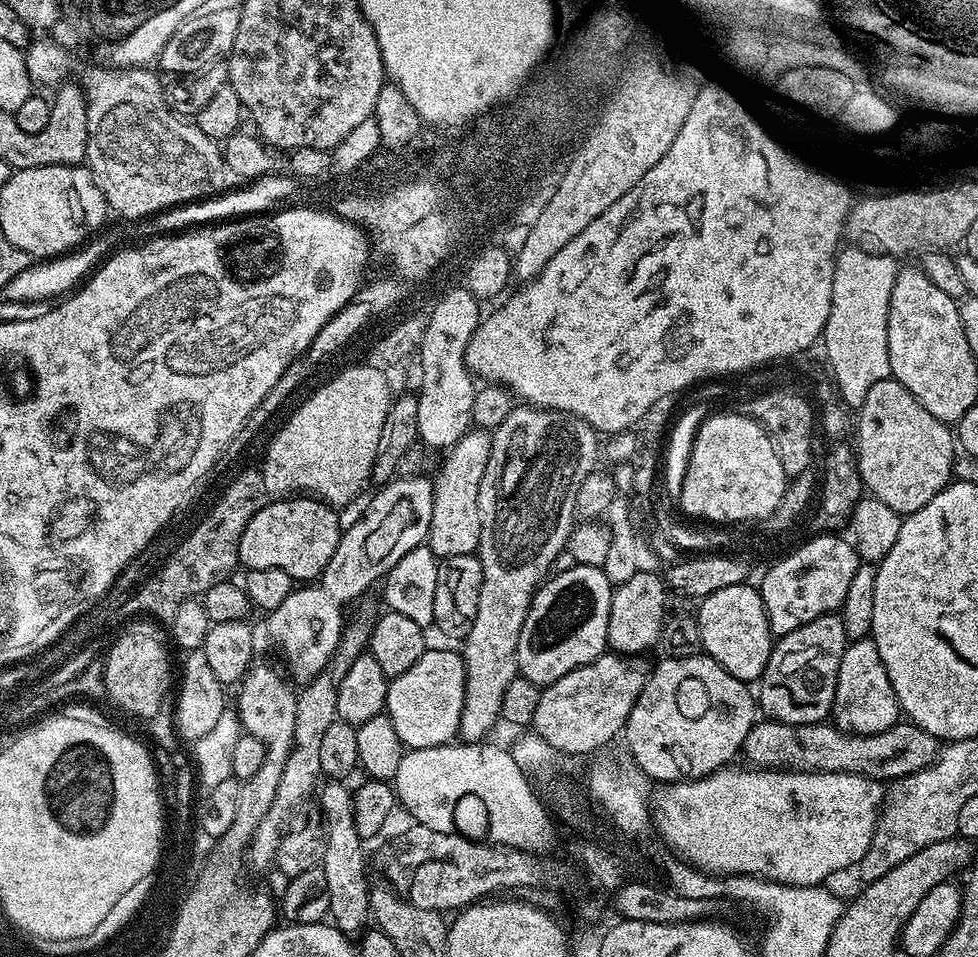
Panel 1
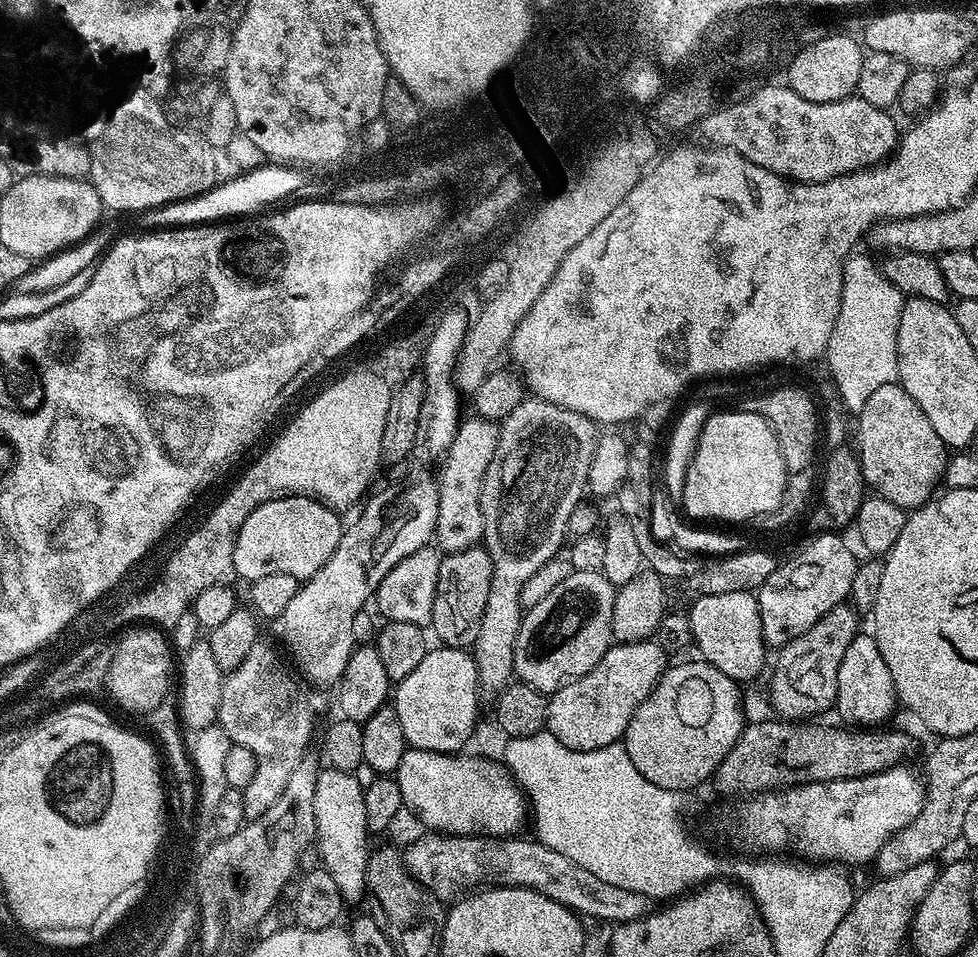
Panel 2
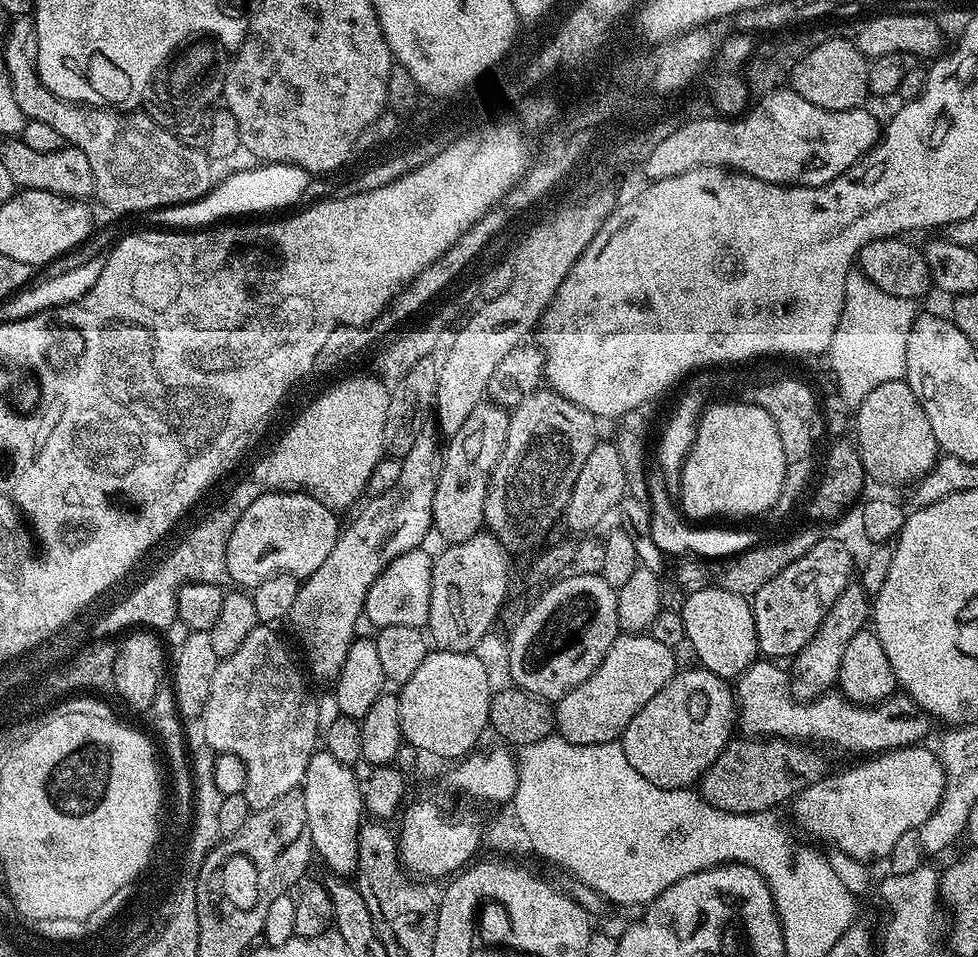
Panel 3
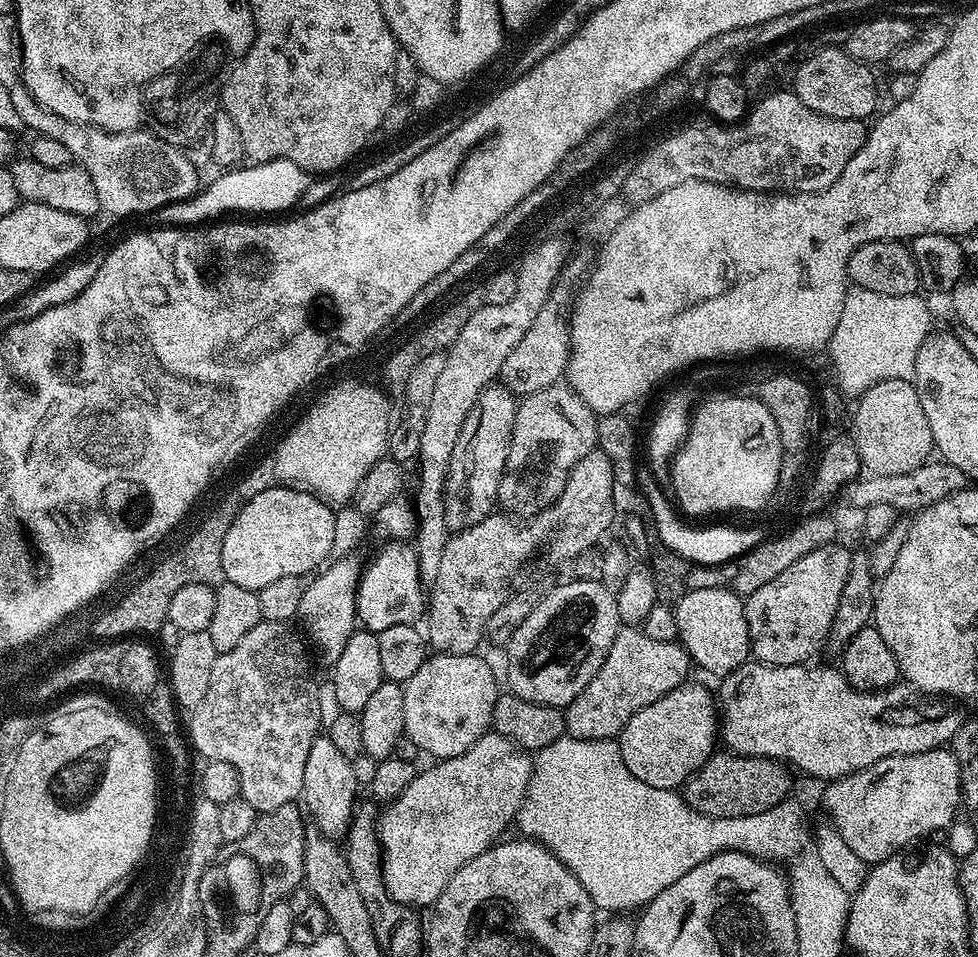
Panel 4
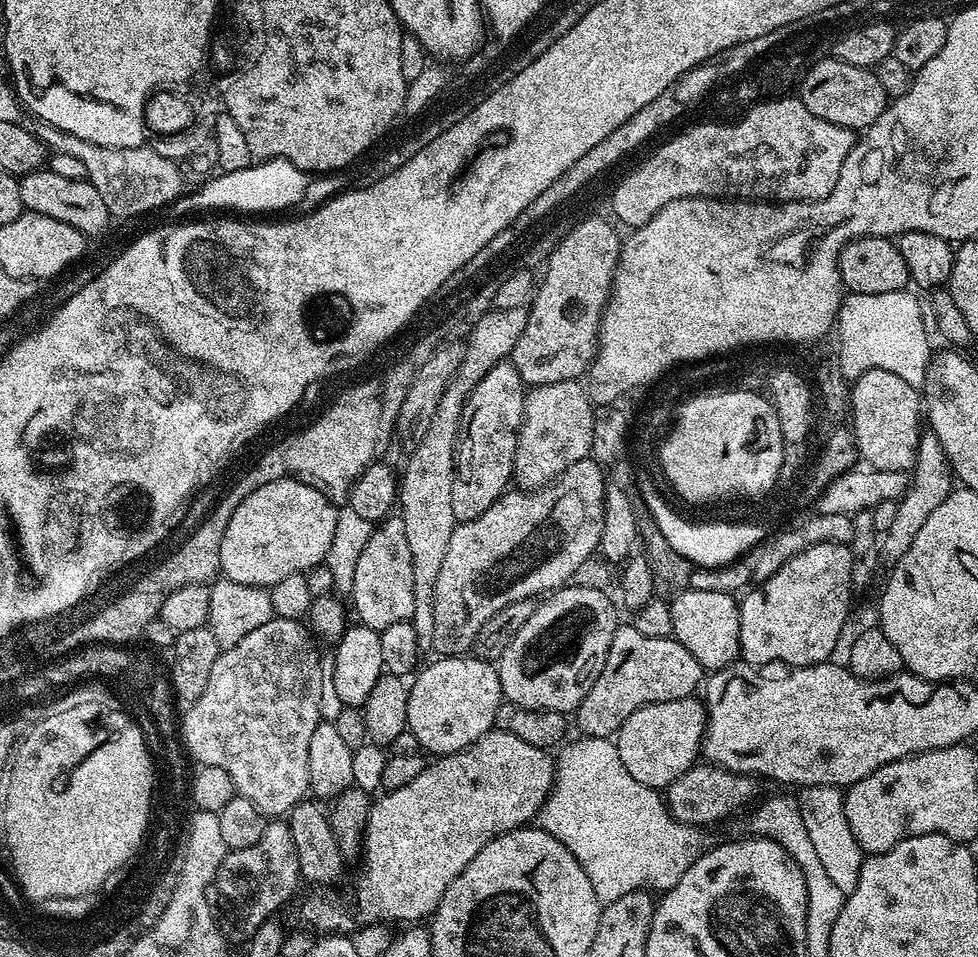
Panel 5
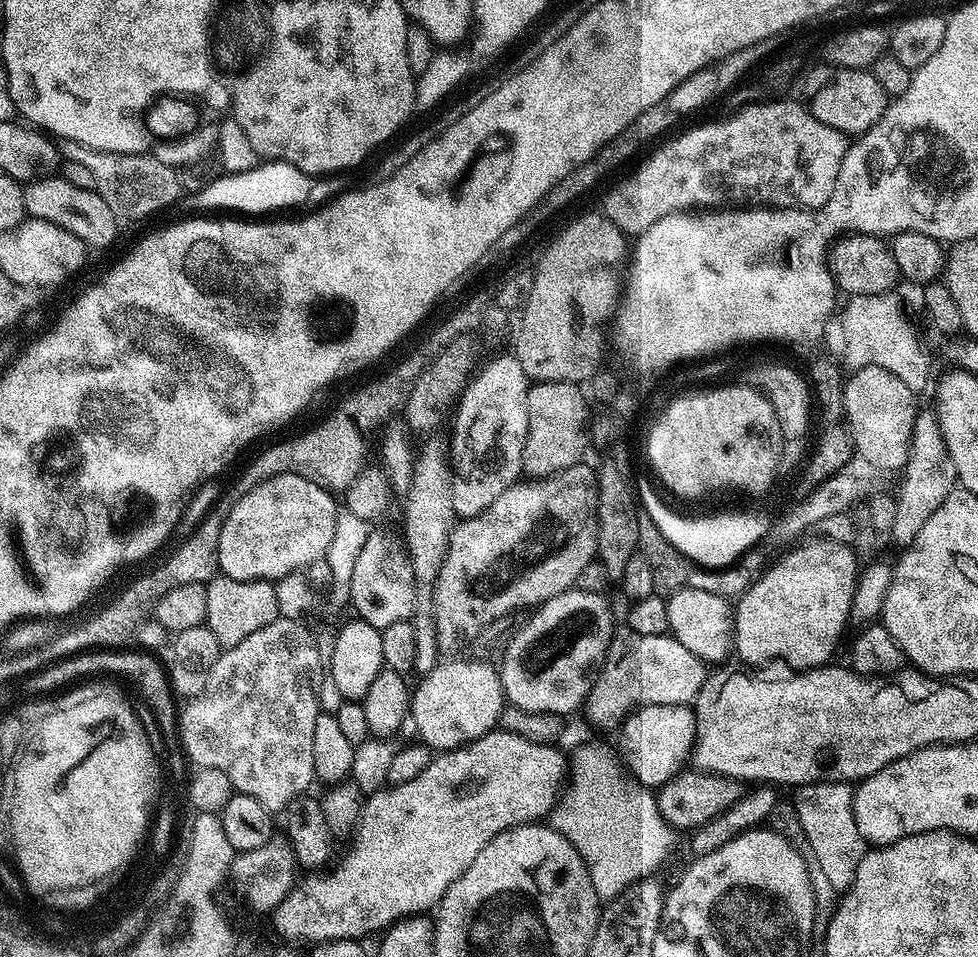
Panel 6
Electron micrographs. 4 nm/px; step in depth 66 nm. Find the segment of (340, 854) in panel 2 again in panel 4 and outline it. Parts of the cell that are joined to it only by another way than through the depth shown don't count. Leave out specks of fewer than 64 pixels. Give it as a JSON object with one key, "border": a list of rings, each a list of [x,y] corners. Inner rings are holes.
{"border":[[[327,734],[316,737],[316,741],[310,746],[310,755],[306,757],[306,774],[302,774],[304,791],[302,793],[302,804],[307,815],[313,816],[315,827],[322,834],[333,838],[343,838],[348,835],[348,827],[352,821],[352,813],[356,811],[358,795],[356,789],[358,783],[355,778],[355,766],[353,757],[342,754],[330,742]],[[305,804],[305,805],[304,805]]]}

